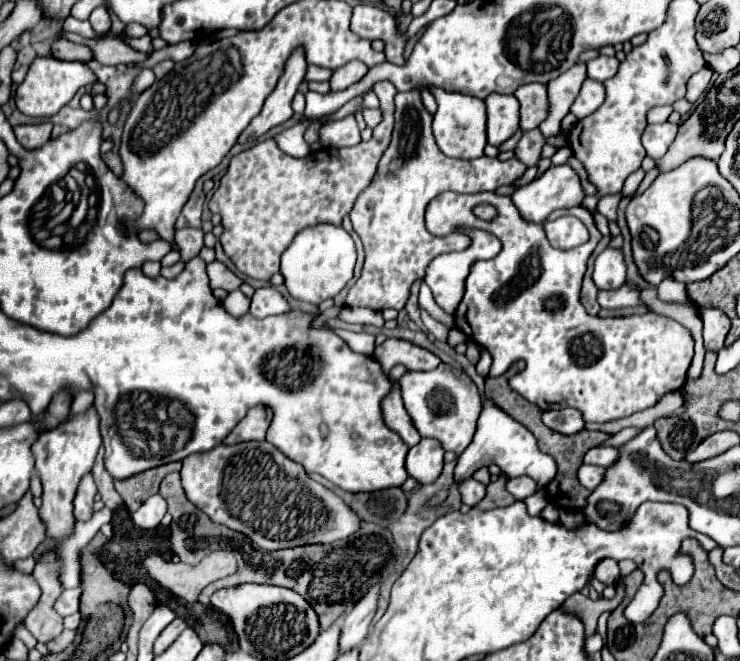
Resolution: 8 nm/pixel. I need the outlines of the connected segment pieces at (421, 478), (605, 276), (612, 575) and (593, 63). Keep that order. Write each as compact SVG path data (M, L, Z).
M421 439L421 443L411 447L409 453L407 453L407 465L405 465L407 473L413 479L417 479L419 483L433 483L441 475L441 471L443 471L443 453L445 451L439 445L439 441L435 441L435 439Z
M605 249L595 259L593 281L599 291L619 289L625 283L625 261L619 249Z
M601 561L595 569L595 577L605 585L615 585L619 579L619 567L615 561Z
M599 55L595 59L591 59L587 63L587 75L595 81L605 81L609 77L613 77L619 69L619 59L617 57L605 57L605 55Z

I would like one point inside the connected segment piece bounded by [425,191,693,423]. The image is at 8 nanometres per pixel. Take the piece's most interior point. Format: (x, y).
(524, 304)

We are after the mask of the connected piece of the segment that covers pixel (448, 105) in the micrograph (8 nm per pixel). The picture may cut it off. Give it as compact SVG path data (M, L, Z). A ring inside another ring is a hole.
M429 87L429 91L437 101L433 135L437 139L439 149L447 157L455 159L475 159L483 156L487 145L485 103L463 93L449 93L437 87Z

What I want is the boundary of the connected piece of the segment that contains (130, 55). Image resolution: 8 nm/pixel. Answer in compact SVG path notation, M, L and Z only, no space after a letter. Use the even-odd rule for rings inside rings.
M61 29L61 37L73 41L73 43L81 43L85 47L89 47L93 51L93 59L103 63L103 65L119 65L119 63L141 63L145 61L149 55L139 53L131 47L127 47L123 41L119 39L111 39L111 37L101 37L101 39L85 39L77 33L69 33Z

